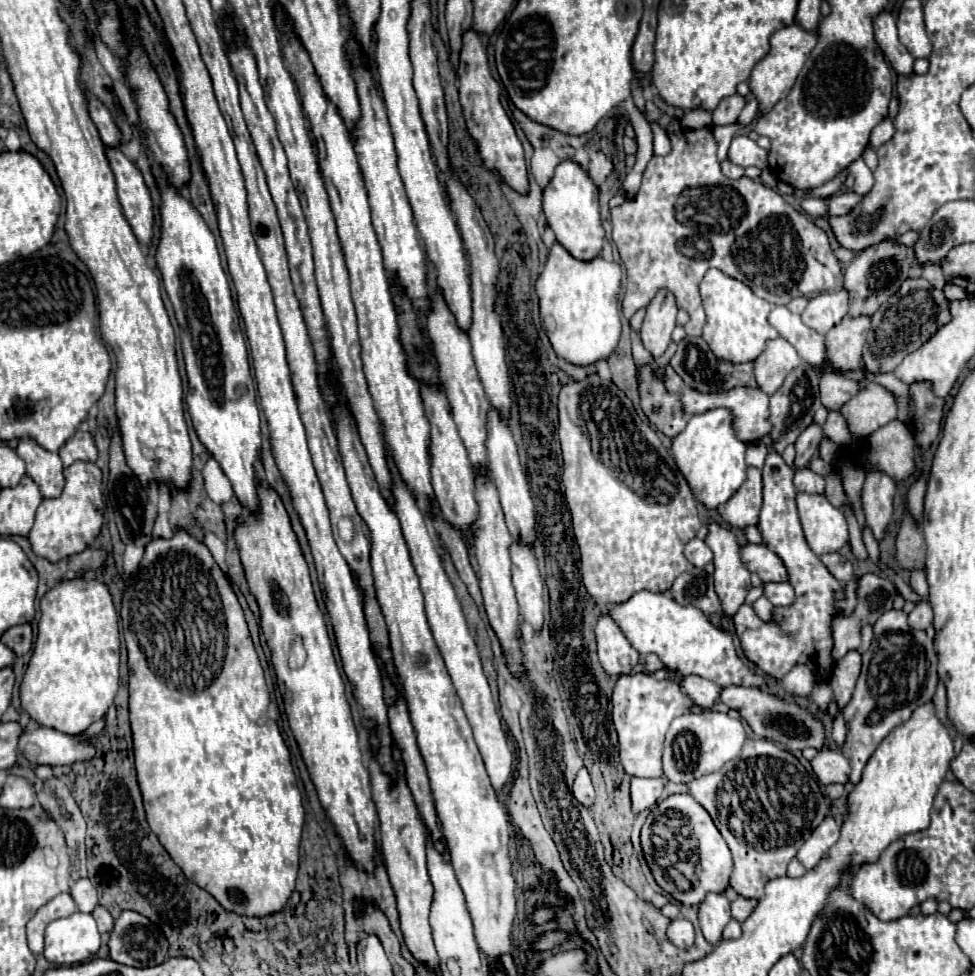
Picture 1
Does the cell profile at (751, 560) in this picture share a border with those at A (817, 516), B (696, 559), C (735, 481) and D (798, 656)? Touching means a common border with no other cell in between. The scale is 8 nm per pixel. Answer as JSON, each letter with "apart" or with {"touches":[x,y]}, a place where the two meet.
{"A":"apart","B":"apart","C":"apart","D":{"touches":[779,558]}}

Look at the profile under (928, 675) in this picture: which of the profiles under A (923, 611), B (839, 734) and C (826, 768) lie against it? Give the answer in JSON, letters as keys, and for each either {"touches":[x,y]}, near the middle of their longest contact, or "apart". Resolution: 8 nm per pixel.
{"A":{"touches":[910,626]},"B":{"touches":[845,726]},"C":{"touches":[849,763]}}

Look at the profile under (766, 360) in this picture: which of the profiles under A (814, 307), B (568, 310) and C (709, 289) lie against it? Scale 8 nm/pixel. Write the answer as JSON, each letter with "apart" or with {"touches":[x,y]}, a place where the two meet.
{"A":"apart","B":"apart","C":{"touches":[765,347]}}

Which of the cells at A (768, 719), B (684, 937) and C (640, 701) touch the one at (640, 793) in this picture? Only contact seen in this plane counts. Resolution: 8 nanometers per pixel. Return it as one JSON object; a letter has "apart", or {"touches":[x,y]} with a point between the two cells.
{"A":"apart","B":"apart","C":{"touches":[647,777]}}

